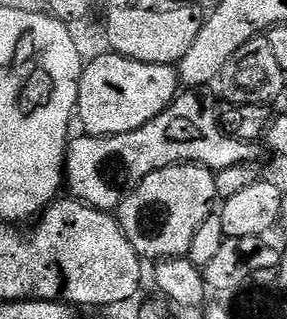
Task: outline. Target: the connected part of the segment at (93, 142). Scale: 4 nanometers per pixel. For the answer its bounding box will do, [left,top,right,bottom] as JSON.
[64,90,259,213]

